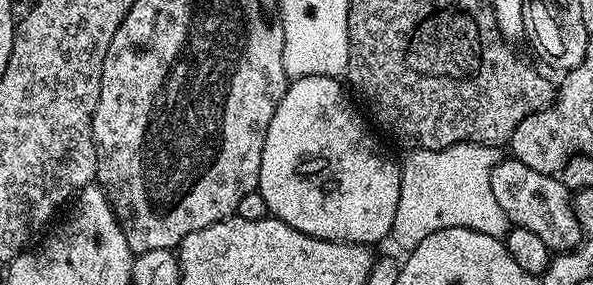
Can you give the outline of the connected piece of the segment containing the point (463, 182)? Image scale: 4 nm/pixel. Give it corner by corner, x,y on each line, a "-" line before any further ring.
453,145
447,149
416,149
407,152
406,162
401,162
400,203
396,203
396,219
390,228
389,240
395,241
402,251
415,249
428,235
448,227
464,227
484,235
505,238
511,223
492,195
492,171
500,160
499,150
493,145

